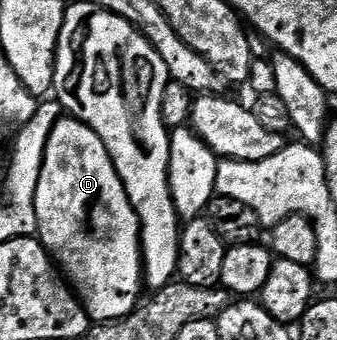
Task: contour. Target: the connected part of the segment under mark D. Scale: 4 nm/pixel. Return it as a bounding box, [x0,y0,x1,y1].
[33,116,143,323]

